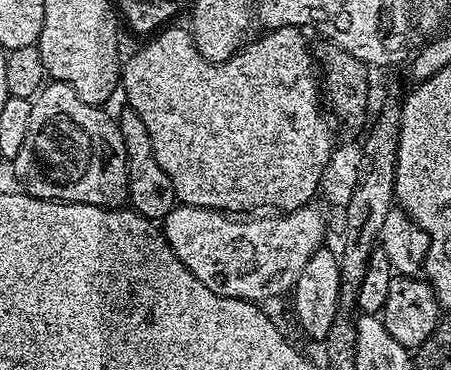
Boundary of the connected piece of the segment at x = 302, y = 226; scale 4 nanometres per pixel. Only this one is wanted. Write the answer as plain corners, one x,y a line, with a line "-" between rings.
178,203
165,216
163,231
165,240
175,250
175,258
211,290
216,296
266,302
276,296
292,293
293,283
299,278
303,266
307,266
307,258
317,252
326,243
325,220
321,212
314,206
297,208
293,212
280,214
230,214
216,212
214,208
200,208
194,204

